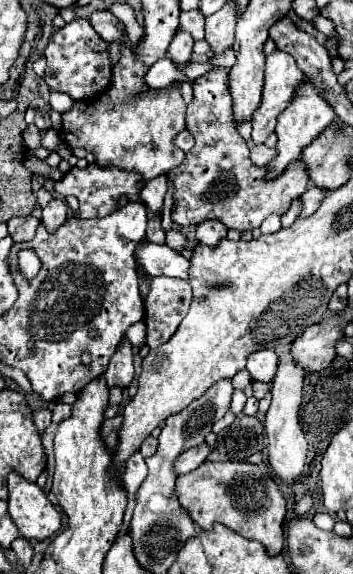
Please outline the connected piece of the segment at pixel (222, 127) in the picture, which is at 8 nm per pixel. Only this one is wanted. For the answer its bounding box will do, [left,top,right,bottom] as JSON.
[166,48,308,230]

